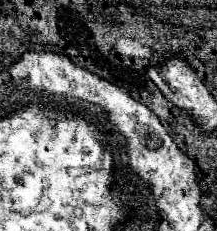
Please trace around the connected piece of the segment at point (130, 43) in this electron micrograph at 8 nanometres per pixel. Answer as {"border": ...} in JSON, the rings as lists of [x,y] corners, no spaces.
{"border":[[[117,39],[117,53],[121,55],[129,55],[129,57],[143,57],[143,59],[149,59],[153,55],[153,51],[133,39]]]}

